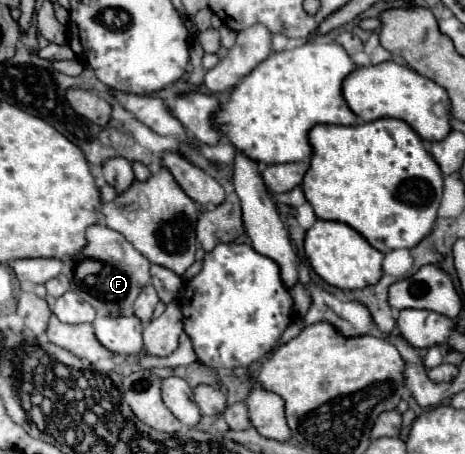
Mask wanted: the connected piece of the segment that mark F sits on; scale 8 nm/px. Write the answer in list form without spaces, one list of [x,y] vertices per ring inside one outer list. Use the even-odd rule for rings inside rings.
[[[100,223],[90,225],[90,229],[86,229],[86,237],[88,237],[88,245],[76,255],[76,263],[92,259],[102,265],[102,271],[98,275],[72,277],[72,291],[82,301],[90,303],[98,313],[112,315],[112,317],[132,313],[132,305],[136,297],[140,295],[142,287],[150,283],[150,261],[142,257],[142,253],[138,253],[134,245],[126,241],[126,237],[122,237],[118,231],[106,225]]]

